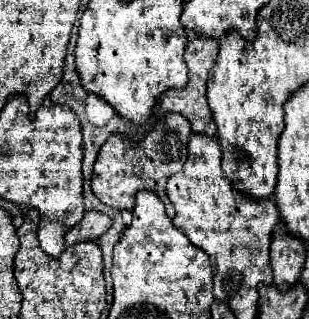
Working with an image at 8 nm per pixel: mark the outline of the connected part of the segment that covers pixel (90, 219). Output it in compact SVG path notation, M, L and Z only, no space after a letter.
M91 210L77 226L73 226L73 230L65 234L65 244L75 246L79 242L97 242L109 228L111 228L111 220L105 214Z

